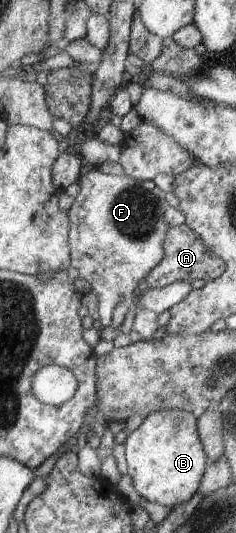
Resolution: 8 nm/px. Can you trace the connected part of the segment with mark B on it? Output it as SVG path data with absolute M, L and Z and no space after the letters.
M179 409L152 413L127 436L124 445L129 463L128 474L138 494L147 501L172 509L188 503L200 490L209 458L195 413Z

